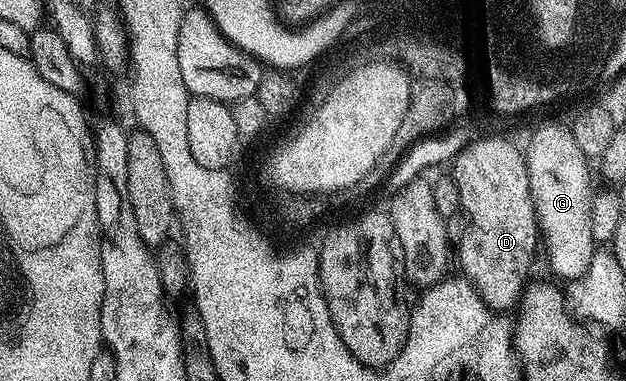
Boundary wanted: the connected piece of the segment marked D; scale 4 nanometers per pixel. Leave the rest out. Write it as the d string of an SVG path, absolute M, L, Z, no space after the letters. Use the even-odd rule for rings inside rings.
M483 136L460 150L452 161L452 167L454 167L452 176L456 183L456 191L460 191L461 212L466 214L464 239L456 243L458 261L463 269L461 272L492 309L513 310L521 298L522 290L528 284L526 275L534 259L534 248L537 245L539 248L540 245L538 215L534 211L525 152L502 137Z

